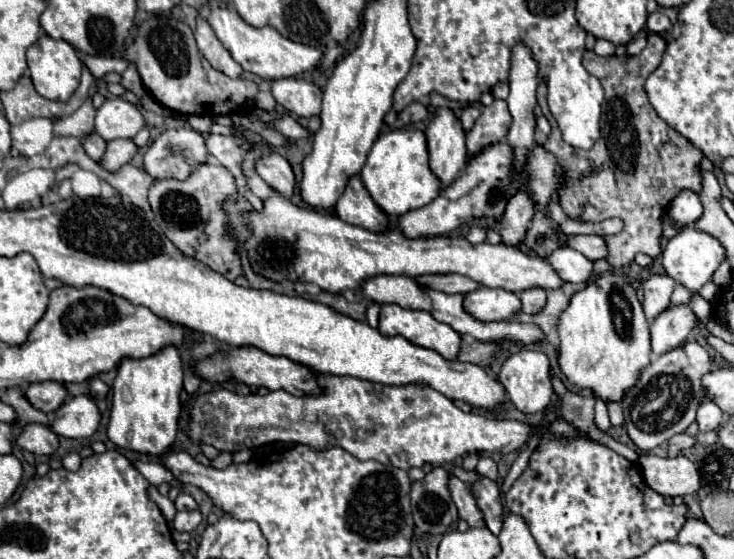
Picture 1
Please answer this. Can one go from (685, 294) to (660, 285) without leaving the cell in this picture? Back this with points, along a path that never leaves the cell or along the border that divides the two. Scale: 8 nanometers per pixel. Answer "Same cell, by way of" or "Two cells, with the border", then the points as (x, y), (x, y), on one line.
Two cells, with the border (668, 309), (668, 306), (670, 305), (671, 295), (673, 294), (674, 288), (676, 288), (677, 285)

